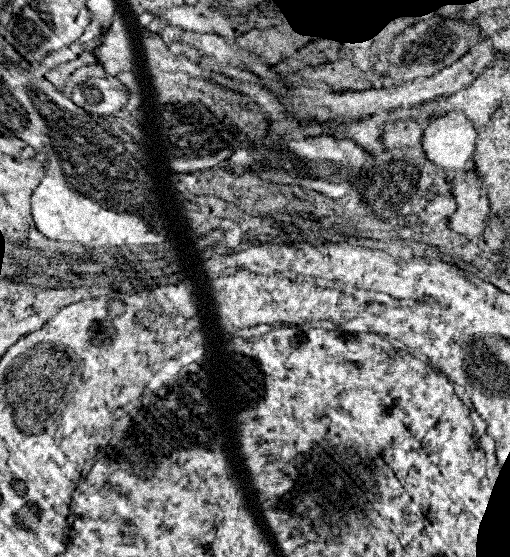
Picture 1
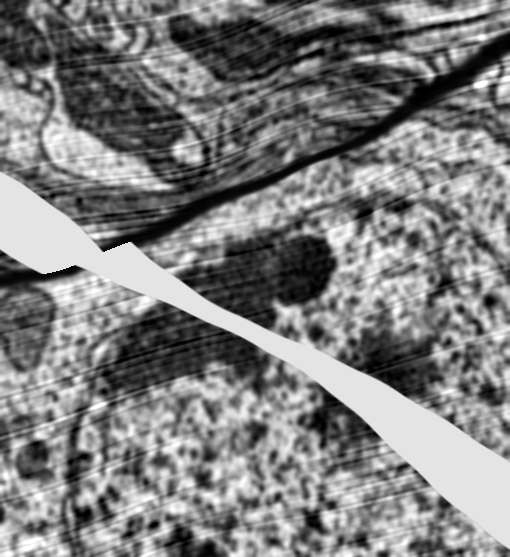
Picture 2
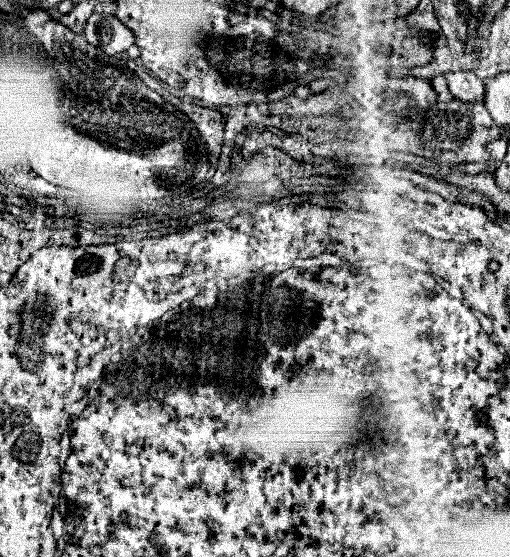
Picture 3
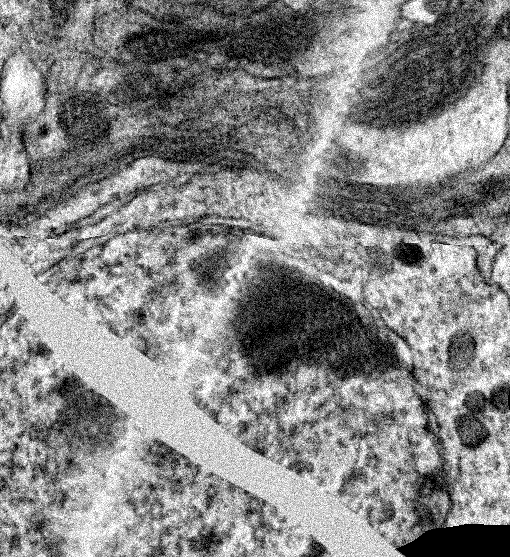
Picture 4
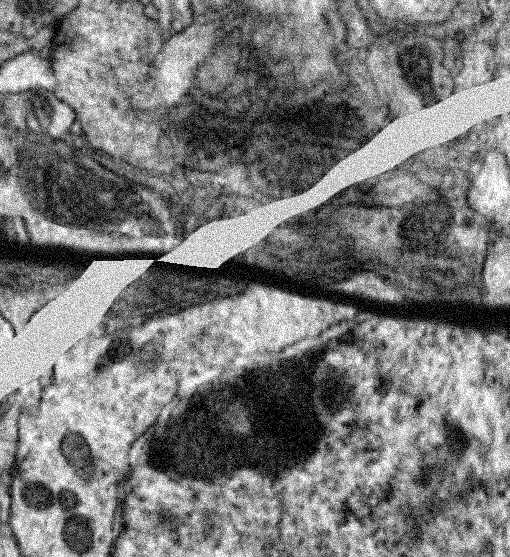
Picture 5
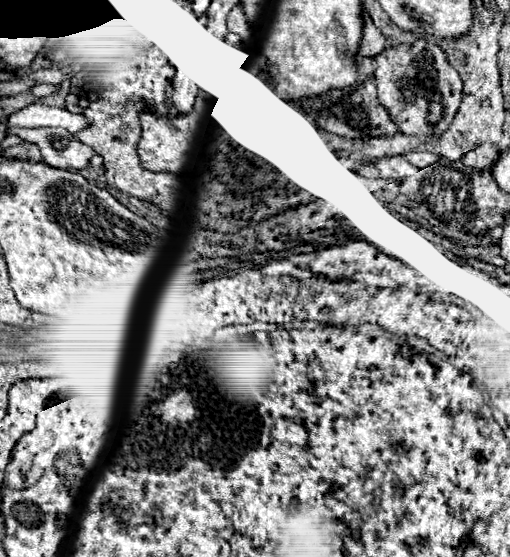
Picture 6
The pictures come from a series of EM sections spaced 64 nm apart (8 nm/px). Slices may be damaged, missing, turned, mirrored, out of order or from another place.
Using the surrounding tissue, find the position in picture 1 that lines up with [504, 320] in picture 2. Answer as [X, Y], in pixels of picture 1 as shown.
[449, 440]

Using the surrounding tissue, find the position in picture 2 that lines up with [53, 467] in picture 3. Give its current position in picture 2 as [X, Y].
[59, 479]

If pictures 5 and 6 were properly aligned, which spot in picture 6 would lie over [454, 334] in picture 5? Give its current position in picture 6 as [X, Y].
[402, 366]

